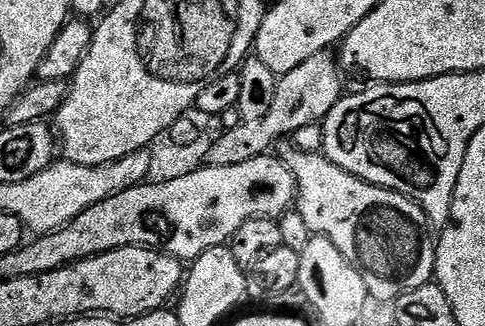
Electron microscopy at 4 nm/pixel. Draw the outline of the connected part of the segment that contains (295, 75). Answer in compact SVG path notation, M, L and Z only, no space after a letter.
M332 51L320 52L313 58L307 58L303 66L295 66L295 70L276 81L271 110L267 110L262 120L250 124L243 122L220 133L222 136L209 148L208 163L212 166L239 166L239 162L251 162L251 158L259 158L278 142L292 137L299 126L311 126L324 121L325 115L343 95L341 75L343 69Z

